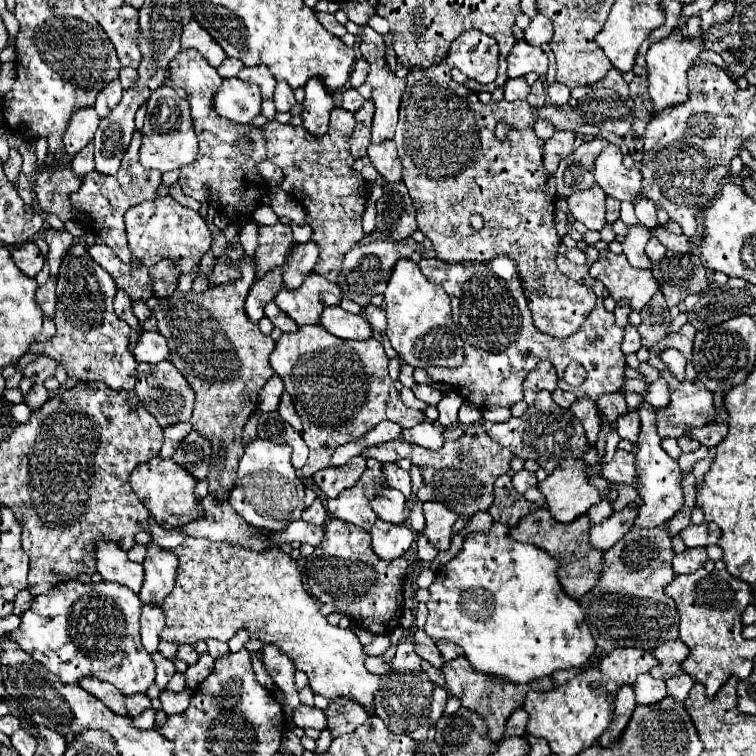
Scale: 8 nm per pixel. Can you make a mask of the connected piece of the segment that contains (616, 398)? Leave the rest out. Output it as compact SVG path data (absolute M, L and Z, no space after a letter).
M622 393L602 395L602 399L598 399L598 407L600 407L600 411L604 413L606 421L610 421L610 423L612 423L612 427L614 427L614 429L616 429L616 417L628 411L628 407L626 407L626 401L624 401L624 395L622 395Z

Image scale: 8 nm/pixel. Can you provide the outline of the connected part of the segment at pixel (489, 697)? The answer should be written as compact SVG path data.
M462 655L454 661L448 661L442 669L444 677L446 677L446 689L450 695L458 695L462 701L462 707L470 709L470 711L478 711L486 723L488 723L488 731L490 731L490 739L498 741L504 737L504 729L506 729L506 721L508 717L522 707L524 697L530 689L536 691L546 691L546 689L554 689L554 679L542 677L542 679L534 679L530 683L522 683L522 685L514 685L514 683L506 683L506 679L496 677L496 675L482 675L480 671L474 671L474 667L470 667L470 661Z

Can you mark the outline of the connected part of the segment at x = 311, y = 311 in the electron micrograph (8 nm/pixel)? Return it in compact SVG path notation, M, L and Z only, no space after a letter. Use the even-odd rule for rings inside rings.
M312 271L296 291L280 287L276 295L276 305L286 311L298 325L318 323L320 313L328 305L338 305L342 291L336 283L330 283Z

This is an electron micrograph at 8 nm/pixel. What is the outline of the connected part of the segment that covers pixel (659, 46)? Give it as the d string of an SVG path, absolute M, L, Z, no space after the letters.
M688 17L684 25L676 25L670 35L654 45L650 45L646 53L646 63L648 63L648 91L654 103L656 111L662 111L666 107L678 105L686 101L688 85L686 85L686 71L692 67L692 61L704 51L702 39L700 39L700 17Z

